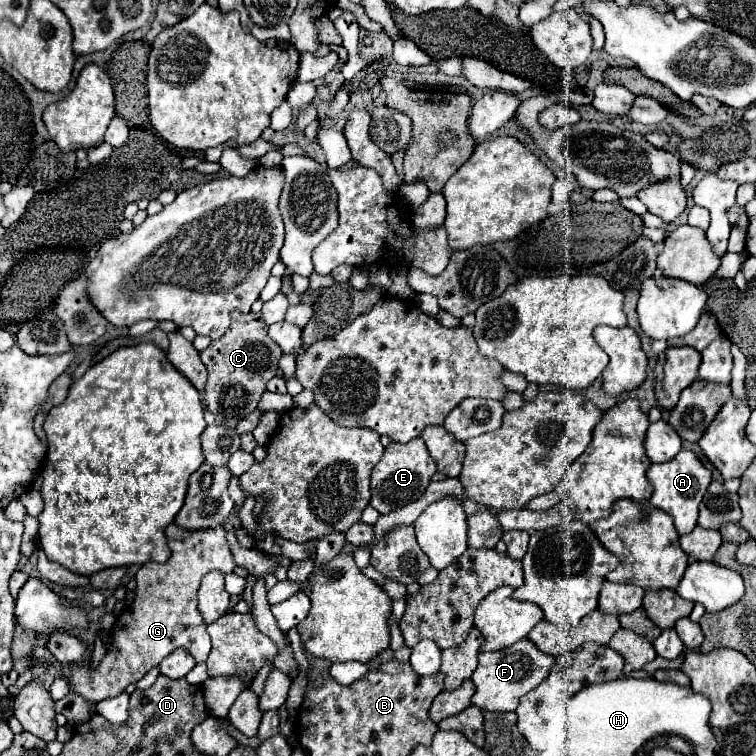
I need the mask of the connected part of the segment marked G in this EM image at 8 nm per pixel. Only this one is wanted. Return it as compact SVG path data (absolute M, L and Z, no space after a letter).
M170 523L164 533L172 555L166 563L146 563L138 569L136 599L128 611L130 615L124 611L116 621L108 653L100 667L94 671L88 665L72 665L62 669L62 675L72 681L72 691L80 693L90 703L100 703L120 695L128 683L140 681L178 647L186 647L198 663L202 663L210 653L210 637L198 611L198 587L204 579L204 573L214 569L222 573L234 571L236 563L232 561L232 551L228 549L226 531L224 527L208 531L186 531L176 523Z

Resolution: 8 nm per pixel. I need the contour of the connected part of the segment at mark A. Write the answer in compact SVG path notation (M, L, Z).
M680 451L672 461L666 463L654 463L648 473L646 473L648 481L654 487L654 493L650 497L650 503L668 513L674 519L676 531L680 535L688 535L692 533L692 529L696 527L696 519L698 519L698 507L700 501L704 499L704 493L712 481L712 473L696 459L696 455L692 451Z

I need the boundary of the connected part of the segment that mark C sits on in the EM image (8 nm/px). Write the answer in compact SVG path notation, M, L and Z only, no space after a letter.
M230 313L232 323L224 337L212 341L202 353L202 363L208 369L208 381L204 387L202 403L206 407L206 415L210 423L228 425L228 429L236 429L238 423L248 417L262 393L266 391L266 383L276 377L278 361L282 357L280 347L268 337L268 325L264 323L260 313Z

